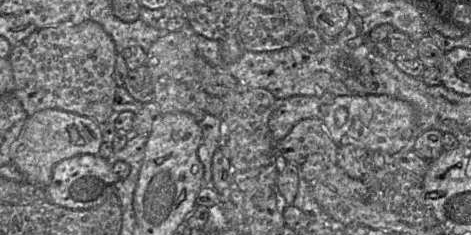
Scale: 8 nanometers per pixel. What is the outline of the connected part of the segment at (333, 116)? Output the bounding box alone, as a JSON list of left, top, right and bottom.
[318,95,415,155]

